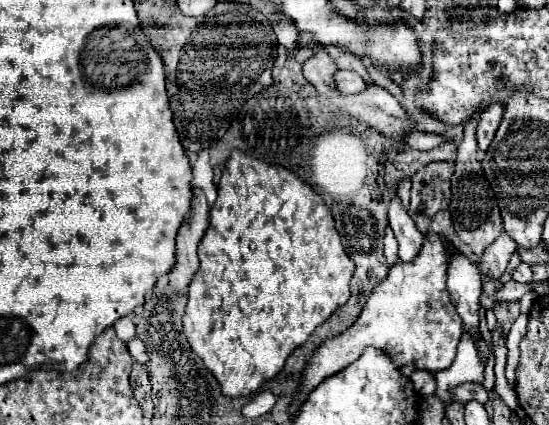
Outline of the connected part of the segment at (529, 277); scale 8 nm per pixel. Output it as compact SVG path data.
M521 263L521 265L513 271L513 279L519 281L519 283L531 285L531 283L533 283L533 271L531 271L531 267L529 267L527 263Z

